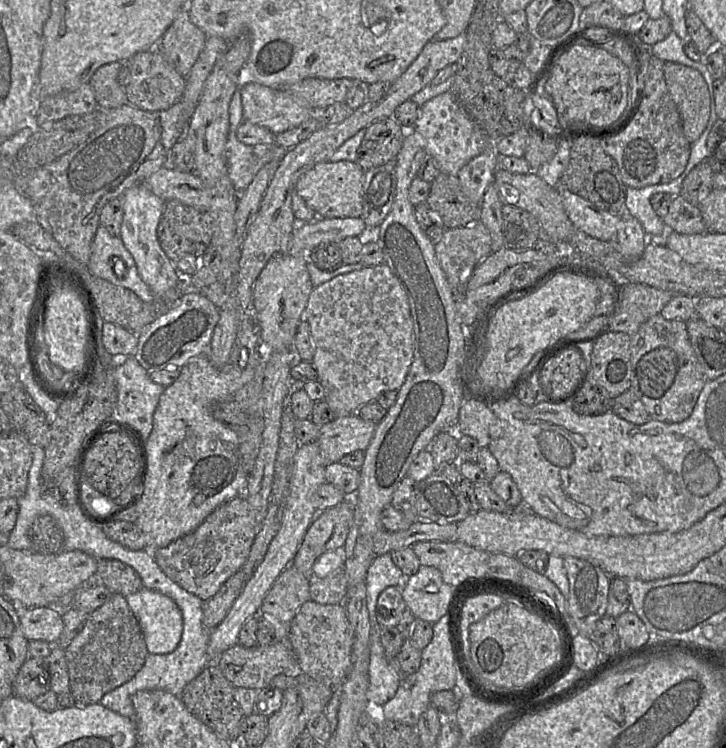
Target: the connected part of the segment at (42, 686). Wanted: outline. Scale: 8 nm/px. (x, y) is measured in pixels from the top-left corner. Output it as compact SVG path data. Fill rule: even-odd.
M28 657L12 684L13 695L33 701L50 690L46 657Z

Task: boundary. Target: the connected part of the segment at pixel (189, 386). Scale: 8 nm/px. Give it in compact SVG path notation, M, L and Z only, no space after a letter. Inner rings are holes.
M235 345L230 360L228 361L228 363L222 367L222 368L216 368L209 360L208 355L201 355L198 356L192 360L190 360L187 364L185 364L181 369L180 369L180 374L178 376L178 378L168 387L166 387L163 391L163 393L161 394L160 398L159 398L159 402L158 405L156 407L156 410L154 412L153 415L153 429L148 437L146 441L146 452L147 452L147 457L148 457L148 468L147 468L147 472L145 475L145 482L144 482L144 492L142 497L136 501L136 503L133 505L133 507L136 506L137 510L138 510L138 518L137 520L134 522L134 524L141 530L141 532L143 533L143 535L145 536L145 541L147 543L147 549L149 550L156 550L158 548L162 548L165 547L167 545L169 545L171 542L191 533L192 531L194 531L205 519L206 517L211 514L217 507L219 507L221 504L239 496L239 495L243 495L244 494L244 489L245 486L247 484L248 481L248 473L245 471L244 469L244 462L242 460L240 451L239 451L239 436L236 433L236 431L234 431L232 428L224 425L223 423L217 421L216 419L213 418L213 416L210 413L210 406L214 401L220 400L220 399L224 399L224 398L231 398L234 394L236 394L240 389L242 389L246 384L248 384L250 381L252 381L257 374L262 374L262 378L263 378L263 373L264 373L264 348L263 350L247 350L245 347L242 346L237 346Z

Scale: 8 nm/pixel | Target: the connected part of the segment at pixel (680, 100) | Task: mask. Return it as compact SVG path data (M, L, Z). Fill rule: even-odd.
M664 62L664 78L679 110L683 132L692 144L705 130L710 116L710 95L703 76L695 69Z

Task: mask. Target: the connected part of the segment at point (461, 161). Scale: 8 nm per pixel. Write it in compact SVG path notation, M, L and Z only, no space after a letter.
M451 91L445 92L443 94L440 94L431 100L427 101L420 107L420 113L419 117L414 125L413 130L418 132L424 139L425 141L425 150L428 155L431 155L435 160L437 161L439 168L442 173L447 173L453 176L458 176L458 172L462 167L464 167L470 160L472 160L474 157L480 155L489 145L490 143L495 143L495 142L490 142L490 139L487 137L487 135L480 130L468 117L468 115L464 112L464 110L459 106L459 104L456 102L454 99L454 96Z

